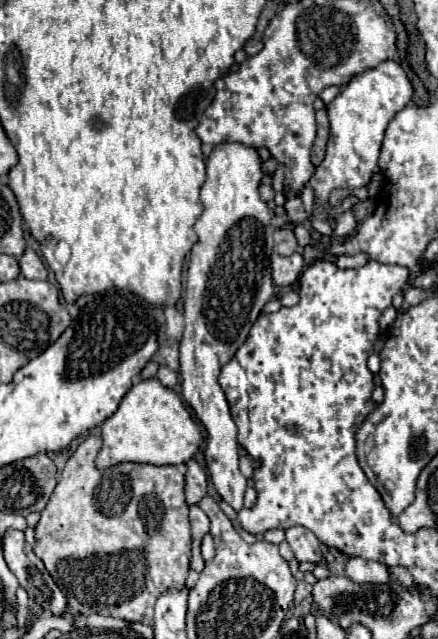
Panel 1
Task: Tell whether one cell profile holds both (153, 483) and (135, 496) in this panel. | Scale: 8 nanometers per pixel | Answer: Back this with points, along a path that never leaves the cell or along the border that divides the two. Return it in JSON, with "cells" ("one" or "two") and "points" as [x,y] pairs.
{"cells":"one","points":[[143,488]]}

